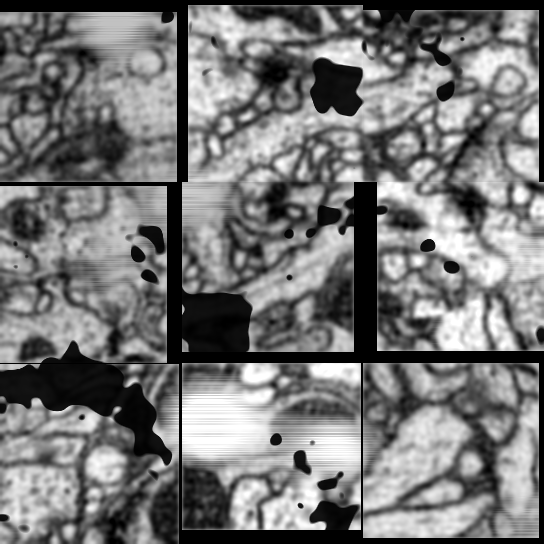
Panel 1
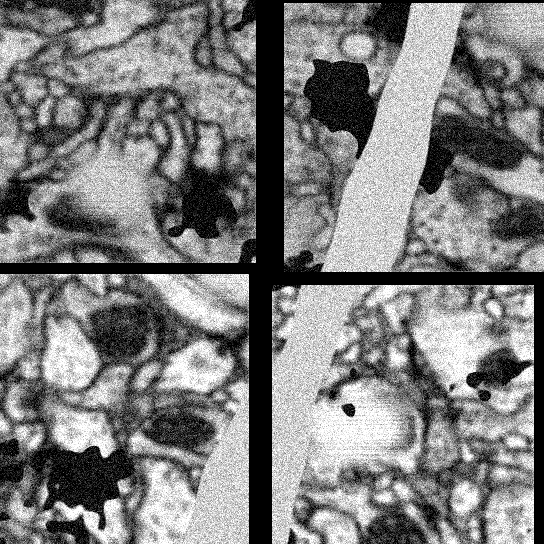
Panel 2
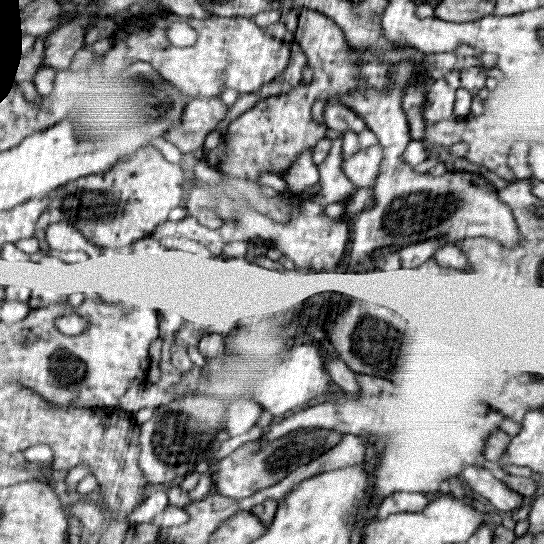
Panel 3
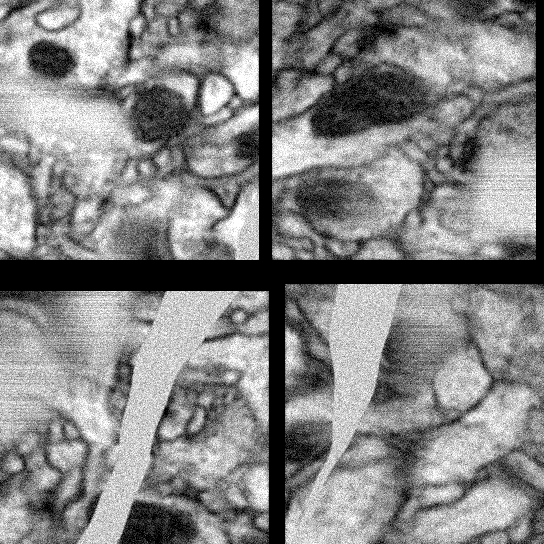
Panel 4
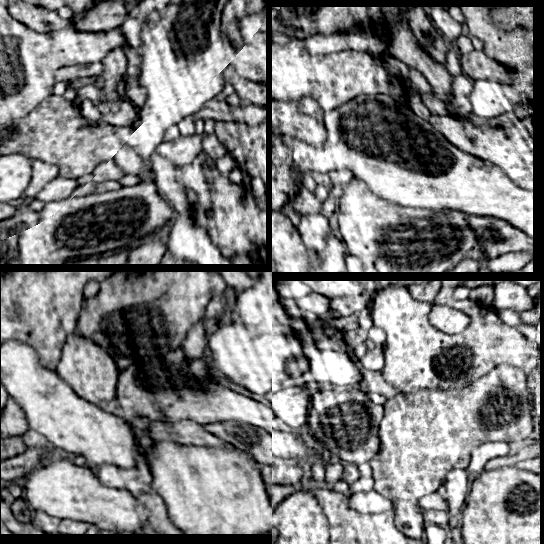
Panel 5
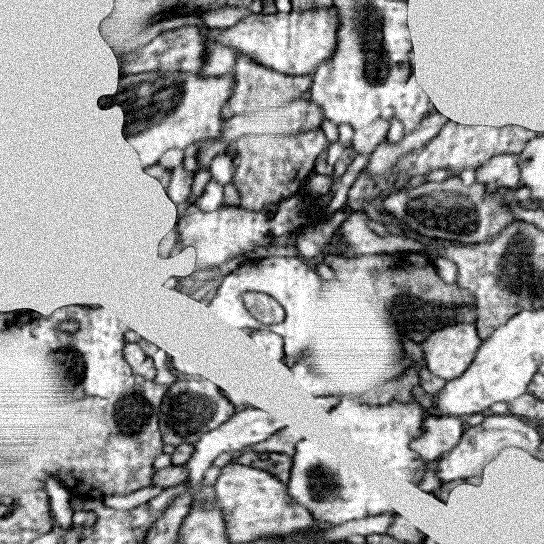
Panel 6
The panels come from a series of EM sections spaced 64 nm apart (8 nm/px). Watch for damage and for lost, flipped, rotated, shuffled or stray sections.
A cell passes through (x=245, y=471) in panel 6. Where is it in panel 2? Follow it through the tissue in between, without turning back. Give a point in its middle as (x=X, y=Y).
(x=341, y=542)

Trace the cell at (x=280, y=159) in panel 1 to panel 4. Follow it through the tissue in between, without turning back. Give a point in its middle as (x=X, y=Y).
(x=11, y=464)

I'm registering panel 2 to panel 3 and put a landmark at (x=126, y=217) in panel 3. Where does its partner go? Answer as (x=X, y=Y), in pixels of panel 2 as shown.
(x=472, y=245)

